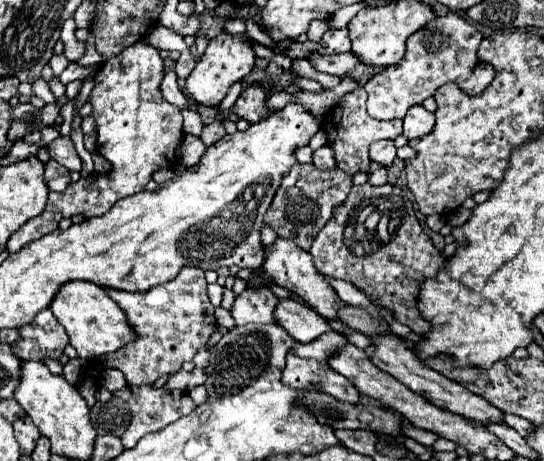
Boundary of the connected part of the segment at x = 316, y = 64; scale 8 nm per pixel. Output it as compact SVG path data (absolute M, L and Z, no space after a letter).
M352 51L340 53L340 55L320 55L320 53L316 53L316 57L310 55L308 59L310 59L310 63L312 63L312 67L316 71L338 75L338 77L346 77L348 73L354 71L356 65L362 63L360 57L356 53L352 53Z

